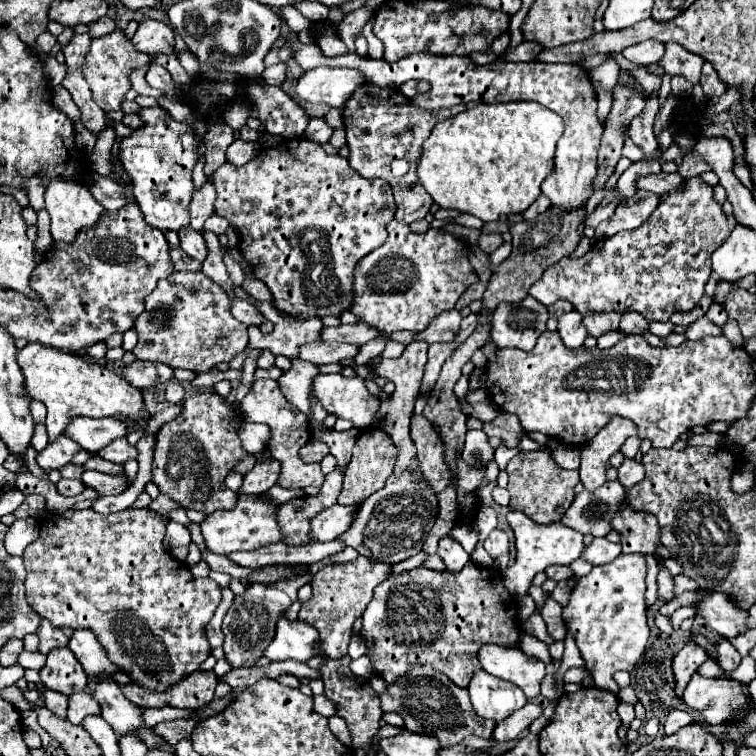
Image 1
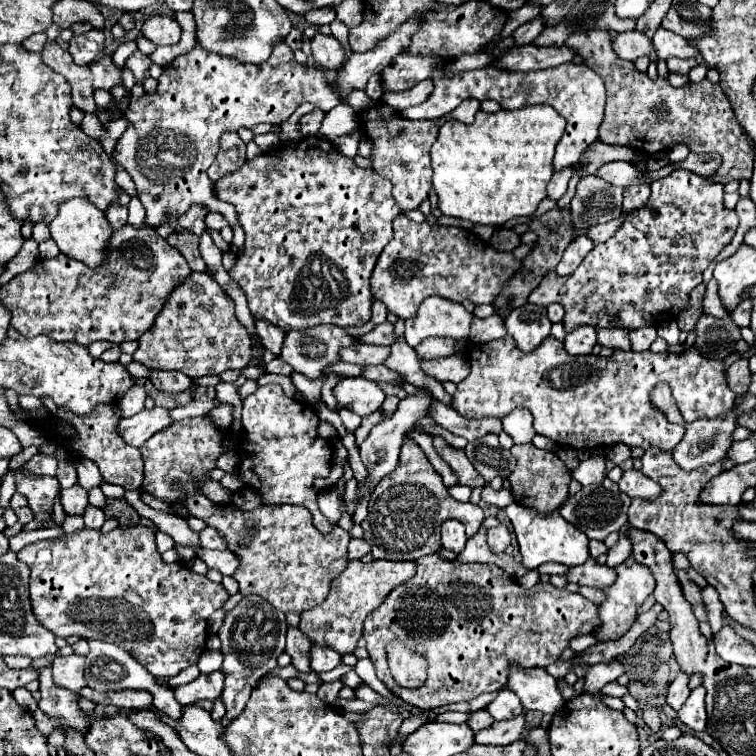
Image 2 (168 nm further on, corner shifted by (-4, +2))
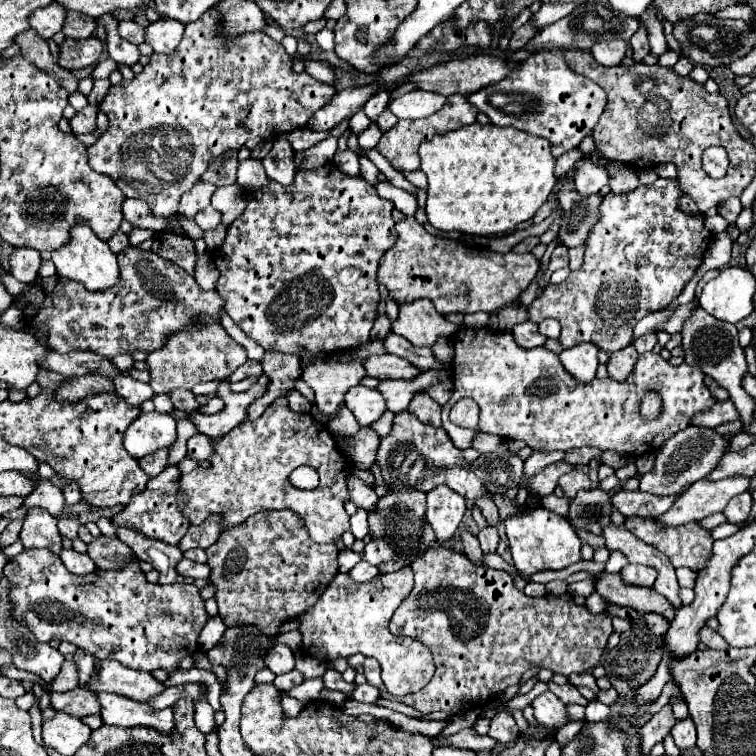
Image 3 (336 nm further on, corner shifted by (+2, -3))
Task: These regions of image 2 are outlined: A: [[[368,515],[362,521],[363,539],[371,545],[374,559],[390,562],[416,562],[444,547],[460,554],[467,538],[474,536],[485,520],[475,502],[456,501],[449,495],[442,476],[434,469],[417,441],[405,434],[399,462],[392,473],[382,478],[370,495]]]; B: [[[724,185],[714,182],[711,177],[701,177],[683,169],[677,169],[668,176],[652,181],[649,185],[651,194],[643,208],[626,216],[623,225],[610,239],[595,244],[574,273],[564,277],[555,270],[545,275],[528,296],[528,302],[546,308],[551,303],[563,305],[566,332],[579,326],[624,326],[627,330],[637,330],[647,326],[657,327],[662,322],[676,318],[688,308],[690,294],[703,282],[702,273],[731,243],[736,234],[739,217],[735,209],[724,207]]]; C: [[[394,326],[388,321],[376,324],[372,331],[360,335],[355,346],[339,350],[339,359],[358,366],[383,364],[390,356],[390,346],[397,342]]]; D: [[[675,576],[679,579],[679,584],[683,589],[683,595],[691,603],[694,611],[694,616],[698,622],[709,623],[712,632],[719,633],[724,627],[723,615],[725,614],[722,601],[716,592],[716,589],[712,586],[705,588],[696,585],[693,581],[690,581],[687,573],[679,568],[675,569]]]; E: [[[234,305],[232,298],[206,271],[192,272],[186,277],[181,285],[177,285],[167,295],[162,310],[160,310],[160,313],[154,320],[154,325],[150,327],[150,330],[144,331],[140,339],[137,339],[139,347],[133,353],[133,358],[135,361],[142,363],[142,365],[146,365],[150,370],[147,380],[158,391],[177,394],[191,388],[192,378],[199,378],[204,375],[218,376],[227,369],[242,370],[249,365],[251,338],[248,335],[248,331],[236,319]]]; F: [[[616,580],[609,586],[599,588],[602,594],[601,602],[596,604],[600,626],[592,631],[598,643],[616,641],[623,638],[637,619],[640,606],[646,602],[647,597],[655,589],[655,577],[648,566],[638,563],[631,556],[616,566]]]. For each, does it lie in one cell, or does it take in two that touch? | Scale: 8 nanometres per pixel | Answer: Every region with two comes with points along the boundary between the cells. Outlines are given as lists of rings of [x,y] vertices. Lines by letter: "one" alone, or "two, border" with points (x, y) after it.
A: two, border (467, 537), (462, 524), (456, 519), (448, 518), (440, 526), (441, 546)
B: one
C: two, border (360, 341), (374, 344), (388, 346)
D: two, border (703, 588), (702, 603), (706, 611), (707, 620)
E: two, border (150, 370), (176, 369), (191, 378)
F: one

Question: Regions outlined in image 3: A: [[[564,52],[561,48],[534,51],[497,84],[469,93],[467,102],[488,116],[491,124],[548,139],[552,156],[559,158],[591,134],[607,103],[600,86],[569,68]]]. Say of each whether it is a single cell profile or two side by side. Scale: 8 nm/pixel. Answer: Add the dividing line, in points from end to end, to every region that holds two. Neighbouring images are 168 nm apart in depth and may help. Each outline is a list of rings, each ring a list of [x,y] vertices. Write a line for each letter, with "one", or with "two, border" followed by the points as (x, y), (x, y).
A: one

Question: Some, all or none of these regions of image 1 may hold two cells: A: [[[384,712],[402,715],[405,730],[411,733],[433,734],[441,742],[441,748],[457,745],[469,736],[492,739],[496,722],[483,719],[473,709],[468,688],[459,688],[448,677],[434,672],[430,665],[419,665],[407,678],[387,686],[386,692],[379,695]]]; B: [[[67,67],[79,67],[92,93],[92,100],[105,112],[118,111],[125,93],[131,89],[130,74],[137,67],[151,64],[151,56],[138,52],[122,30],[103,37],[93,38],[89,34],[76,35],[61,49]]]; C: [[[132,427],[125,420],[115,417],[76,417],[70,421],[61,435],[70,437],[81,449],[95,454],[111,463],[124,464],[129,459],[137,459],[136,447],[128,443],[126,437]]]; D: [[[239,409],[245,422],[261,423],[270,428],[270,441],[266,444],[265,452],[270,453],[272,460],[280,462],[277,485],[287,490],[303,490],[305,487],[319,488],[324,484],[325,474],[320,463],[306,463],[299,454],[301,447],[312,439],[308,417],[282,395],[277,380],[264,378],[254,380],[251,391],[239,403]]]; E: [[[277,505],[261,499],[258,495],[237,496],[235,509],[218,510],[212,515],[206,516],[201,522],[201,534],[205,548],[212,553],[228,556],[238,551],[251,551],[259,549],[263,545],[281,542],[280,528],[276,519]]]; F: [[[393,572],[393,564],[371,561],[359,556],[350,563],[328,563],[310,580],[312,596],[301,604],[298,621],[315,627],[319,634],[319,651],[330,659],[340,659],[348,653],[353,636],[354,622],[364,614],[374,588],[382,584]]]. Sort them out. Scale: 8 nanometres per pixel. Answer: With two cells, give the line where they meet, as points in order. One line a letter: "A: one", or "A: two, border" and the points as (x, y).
A: one
B: two, border (93, 38), (87, 53), (81, 68)
C: two, border (125, 438), (122, 436), (112, 440), (95, 454)
D: one
E: one
F: one

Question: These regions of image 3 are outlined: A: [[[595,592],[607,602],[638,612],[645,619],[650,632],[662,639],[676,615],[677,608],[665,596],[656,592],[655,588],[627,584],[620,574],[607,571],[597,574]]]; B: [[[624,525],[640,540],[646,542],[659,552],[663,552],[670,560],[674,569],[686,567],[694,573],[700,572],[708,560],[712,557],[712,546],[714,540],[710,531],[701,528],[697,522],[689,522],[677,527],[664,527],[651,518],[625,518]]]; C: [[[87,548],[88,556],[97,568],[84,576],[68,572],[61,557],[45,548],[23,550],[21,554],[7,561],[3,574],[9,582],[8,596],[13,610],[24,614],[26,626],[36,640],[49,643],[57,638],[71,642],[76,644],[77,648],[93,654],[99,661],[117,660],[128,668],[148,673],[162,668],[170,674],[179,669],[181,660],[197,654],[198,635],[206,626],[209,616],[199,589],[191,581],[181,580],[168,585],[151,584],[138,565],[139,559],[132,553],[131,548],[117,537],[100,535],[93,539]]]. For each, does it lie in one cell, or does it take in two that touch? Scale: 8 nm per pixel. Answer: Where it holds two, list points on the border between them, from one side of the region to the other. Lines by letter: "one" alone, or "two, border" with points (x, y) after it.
A: two, border (642, 616), (649, 612), (655, 612), (669, 623)
B: one
C: two, border (135, 557), (132, 561), (116, 570), (105, 570), (97, 567)

